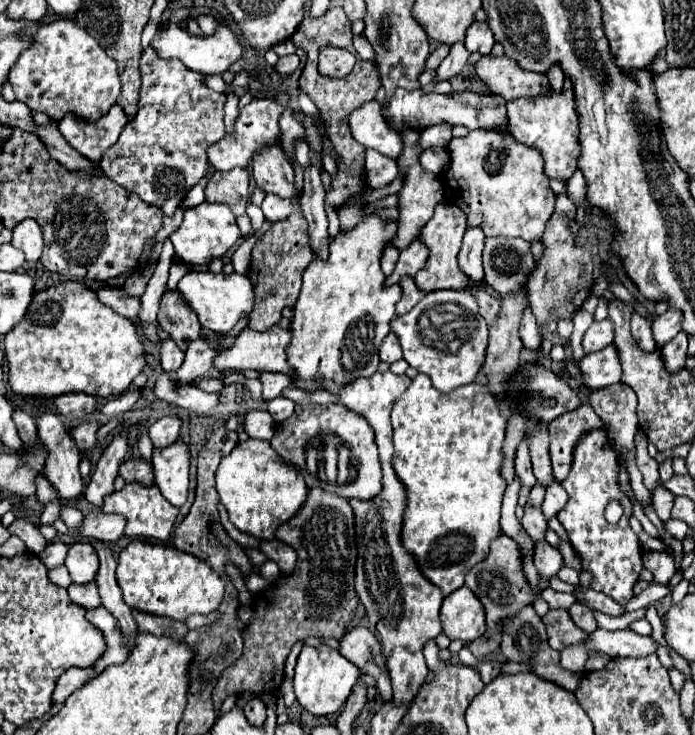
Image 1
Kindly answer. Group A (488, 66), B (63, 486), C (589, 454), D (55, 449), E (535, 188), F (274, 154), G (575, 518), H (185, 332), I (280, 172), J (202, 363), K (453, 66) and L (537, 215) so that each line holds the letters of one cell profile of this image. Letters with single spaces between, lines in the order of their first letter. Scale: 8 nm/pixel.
A
B D
C G
E L
F I
H
J
K

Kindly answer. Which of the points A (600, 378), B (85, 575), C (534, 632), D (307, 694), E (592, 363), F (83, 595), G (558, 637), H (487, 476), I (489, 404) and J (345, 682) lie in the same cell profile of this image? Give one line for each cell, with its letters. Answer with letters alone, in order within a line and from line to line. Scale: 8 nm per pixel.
A E
B
C
D J
F
G
H I

